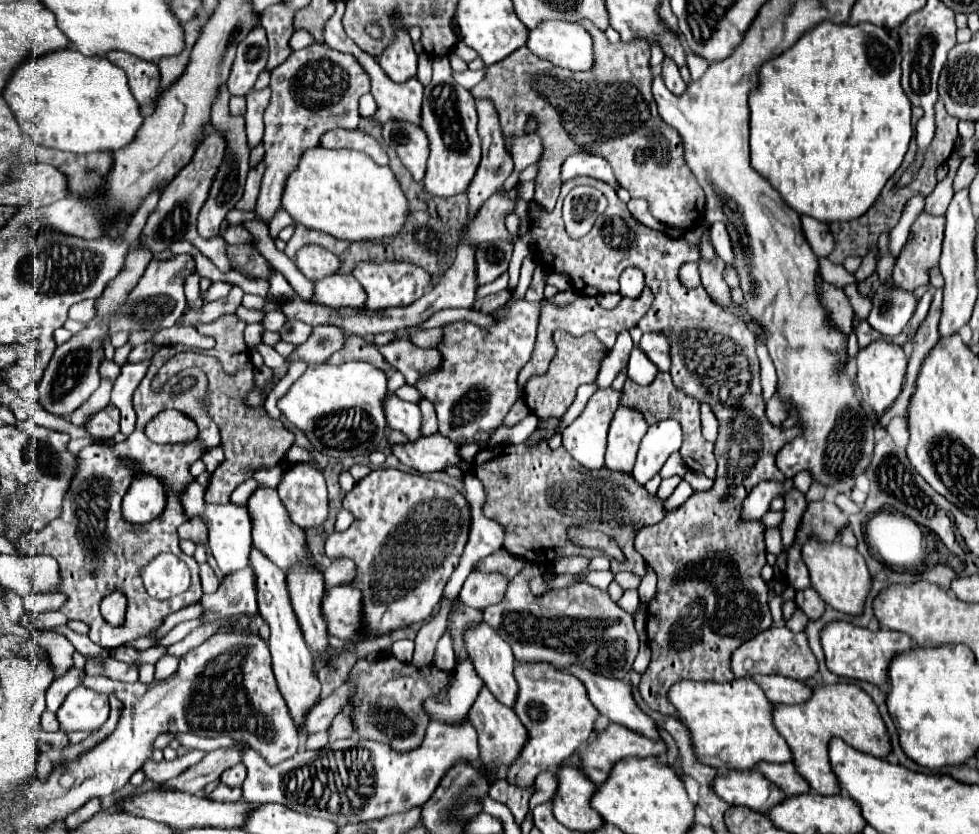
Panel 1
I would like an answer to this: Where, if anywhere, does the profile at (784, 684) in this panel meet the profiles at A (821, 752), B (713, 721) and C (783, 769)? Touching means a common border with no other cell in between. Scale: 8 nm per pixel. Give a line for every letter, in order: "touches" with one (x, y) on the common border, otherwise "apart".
A: touches (797, 703)
B: touches (763, 691)
C: apart

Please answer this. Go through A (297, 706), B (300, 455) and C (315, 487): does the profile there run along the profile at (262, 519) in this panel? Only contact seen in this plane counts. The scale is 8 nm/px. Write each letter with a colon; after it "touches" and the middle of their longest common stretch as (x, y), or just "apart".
A: touches (270, 560)
B: apart
C: touches (287, 511)

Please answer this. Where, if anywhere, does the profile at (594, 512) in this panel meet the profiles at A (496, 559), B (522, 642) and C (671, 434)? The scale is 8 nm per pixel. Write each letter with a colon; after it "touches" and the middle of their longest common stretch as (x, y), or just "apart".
A: touches (514, 554)
B: touches (538, 562)
C: touches (636, 481)

